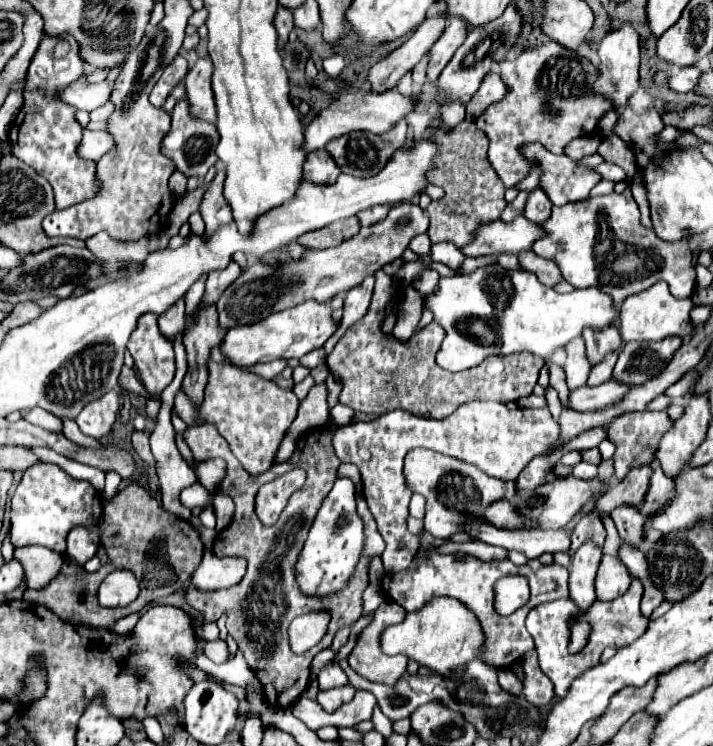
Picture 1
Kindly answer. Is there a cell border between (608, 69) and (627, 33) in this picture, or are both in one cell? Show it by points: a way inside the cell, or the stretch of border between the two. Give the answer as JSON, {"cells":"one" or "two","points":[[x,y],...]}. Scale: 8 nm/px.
{"cells":"one","points":[[623,53]]}

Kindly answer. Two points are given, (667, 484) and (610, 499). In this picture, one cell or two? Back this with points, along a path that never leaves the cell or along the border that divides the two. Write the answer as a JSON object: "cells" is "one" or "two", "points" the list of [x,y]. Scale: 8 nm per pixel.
{"cells":"two","points":[[640,506],[644,504],[645,495],[647,494],[647,491],[650,487],[650,478],[652,475],[653,465]]}

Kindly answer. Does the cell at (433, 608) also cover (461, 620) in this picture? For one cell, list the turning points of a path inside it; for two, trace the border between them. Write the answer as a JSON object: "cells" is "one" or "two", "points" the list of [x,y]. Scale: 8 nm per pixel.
{"cells":"one","points":[[447,617]]}

